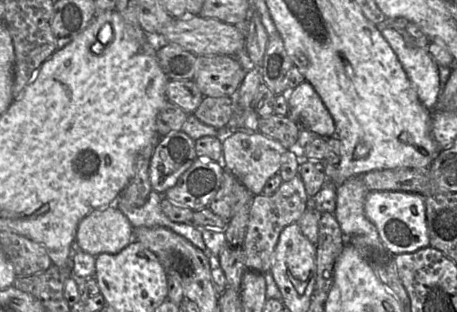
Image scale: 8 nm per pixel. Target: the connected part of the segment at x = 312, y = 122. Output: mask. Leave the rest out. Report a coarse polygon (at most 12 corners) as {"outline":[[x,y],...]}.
{"outline":[[304,81],[288,95],[288,117],[301,129],[334,137],[334,120]]}

